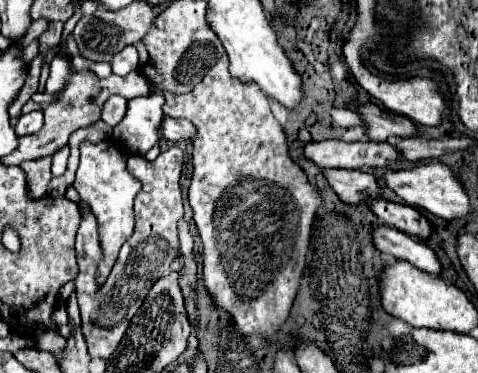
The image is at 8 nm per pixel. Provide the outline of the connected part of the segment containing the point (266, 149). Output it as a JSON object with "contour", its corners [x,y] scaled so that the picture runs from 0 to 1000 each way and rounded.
{"contour":[[[473,147],[397,249],[364,255],[347,244],[343,260],[343,308],[393,319],[410,340],[410,362],[402,367],[402,475],[393,523],[427,662],[427,759],[444,812],[490,855],[510,909],[527,930],[552,930],[556,909],[573,914],[582,903],[619,796],[669,517],[644,496],[640,464],[607,426],[594,351],[565,298],[561,260],[536,223],[527,228],[485,206],[477,196]]]}

